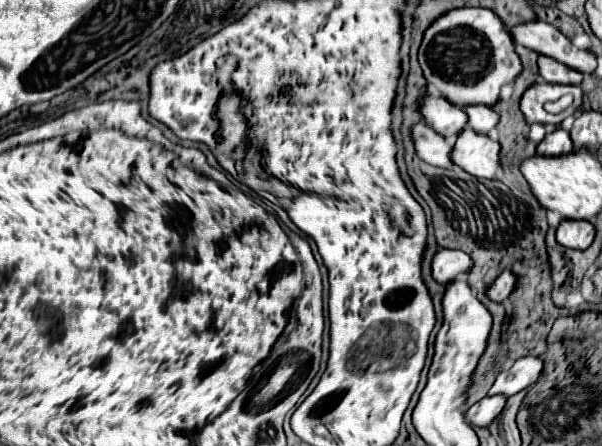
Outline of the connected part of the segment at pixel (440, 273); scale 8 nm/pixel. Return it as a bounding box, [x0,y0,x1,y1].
[433,249,471,285]

